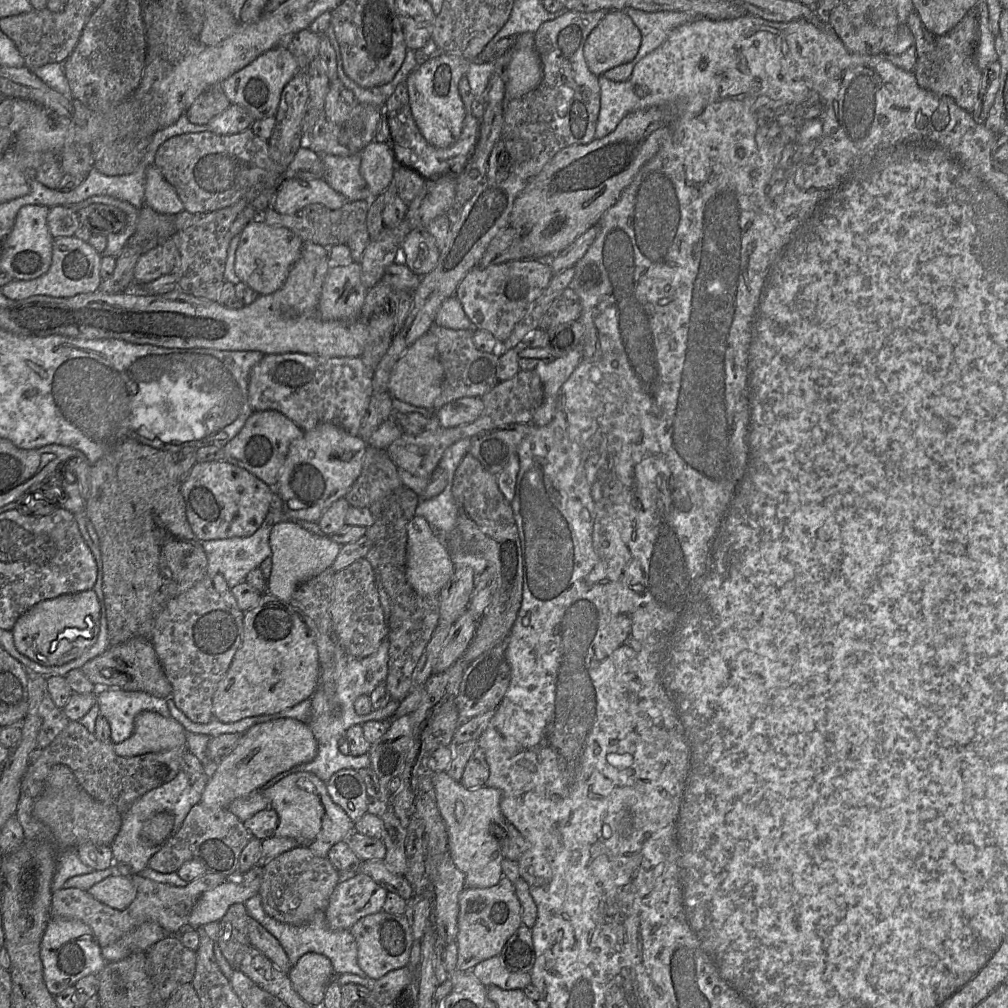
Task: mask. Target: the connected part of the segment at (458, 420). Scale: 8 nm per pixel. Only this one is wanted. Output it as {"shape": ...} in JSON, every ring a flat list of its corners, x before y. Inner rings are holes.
{"shape":[[464,397,448,403,436,412,437,424,443,428,458,427,475,421,484,409,480,397]]}

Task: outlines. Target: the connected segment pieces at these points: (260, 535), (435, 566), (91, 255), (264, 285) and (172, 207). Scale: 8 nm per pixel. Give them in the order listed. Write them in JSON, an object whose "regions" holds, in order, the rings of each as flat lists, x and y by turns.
{"regions":[[[270,510,259,529,249,537,203,541,202,547,207,558,206,576,220,574,230,589,244,582,246,575,251,570,259,568,260,564,271,556,271,548,269,545,271,530,275,524,283,521,288,521,283,511]],[[415,515,407,526,406,577,411,587,422,596,438,596,452,577,455,566,447,545,427,520]],[[59,237,53,241,52,260,48,271,32,280,13,280,1,288,5,297,14,301,25,300,35,295,69,298,78,294,99,290,102,255,88,242,77,237]],[[261,219,248,223,241,233,236,250,235,273,240,281,265,296,279,290,300,258,303,240,285,227,270,226]],[[148,166,145,178,145,204,161,214,178,214,184,205,175,188,163,177,155,166]]]}

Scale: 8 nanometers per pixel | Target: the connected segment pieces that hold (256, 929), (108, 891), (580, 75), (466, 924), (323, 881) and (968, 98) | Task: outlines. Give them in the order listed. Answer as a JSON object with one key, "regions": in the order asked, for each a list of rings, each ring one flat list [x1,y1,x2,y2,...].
{"regions":[[[250,916,247,923,247,932,252,947,265,955,275,967,285,973,292,969,293,966,280,942]],[[110,875,94,884,88,891,105,905,123,910,135,899,137,889,129,875]],[[566,11,560,17,545,22,535,33,535,46,542,66,539,85,522,97,511,99,503,116,503,138,505,141,521,141,526,148,526,159,512,163,512,172,530,181,561,149,574,144,588,144,595,139,595,130,600,111,600,86,598,77,588,68,584,58,584,46,607,11,590,13]],[[508,878,488,888,465,887,458,899,457,963,459,971,472,971,483,960,499,956,503,946,522,924,521,904]],[[298,846,270,860,263,867,258,895,264,911,275,920,293,926,308,923,316,912,325,912,334,889,341,881,340,872,329,859]],[[974,6,953,29,937,36,934,40,936,49,925,57,917,58,914,69,916,81,921,88,952,98,958,106,973,114,976,121,984,97,983,71,975,58,977,37,977,9]]]}

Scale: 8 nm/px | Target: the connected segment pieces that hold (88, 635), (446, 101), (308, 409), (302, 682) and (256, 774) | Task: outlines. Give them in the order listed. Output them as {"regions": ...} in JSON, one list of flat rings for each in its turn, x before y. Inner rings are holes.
{"regions":[[[93,590,42,601,22,614,12,628,15,647,40,665,62,666,79,658,97,641,100,611,101,606]],[[442,54,430,57,407,77,412,116,423,137,433,146,446,148,454,144,463,128,466,109,458,84,466,76,471,61,458,55]],[[266,354,251,370,248,384,249,403,254,412,280,412,304,432,329,423,342,428,351,436,359,436,373,395,374,374,366,368,360,357]],[[263,593,257,605,244,613,242,643,214,693,213,718,223,723,230,723,243,718,275,714,292,708,312,698,319,687,319,672,320,662,315,642,314,624,298,607,268,593]],[[281,718,256,724,244,732,234,750,218,762,218,768,209,779,200,803,211,808,228,808,228,805,233,800,262,789,265,784,278,774,299,764,312,761,317,752,317,741,308,724,304,722,294,718]]]}

